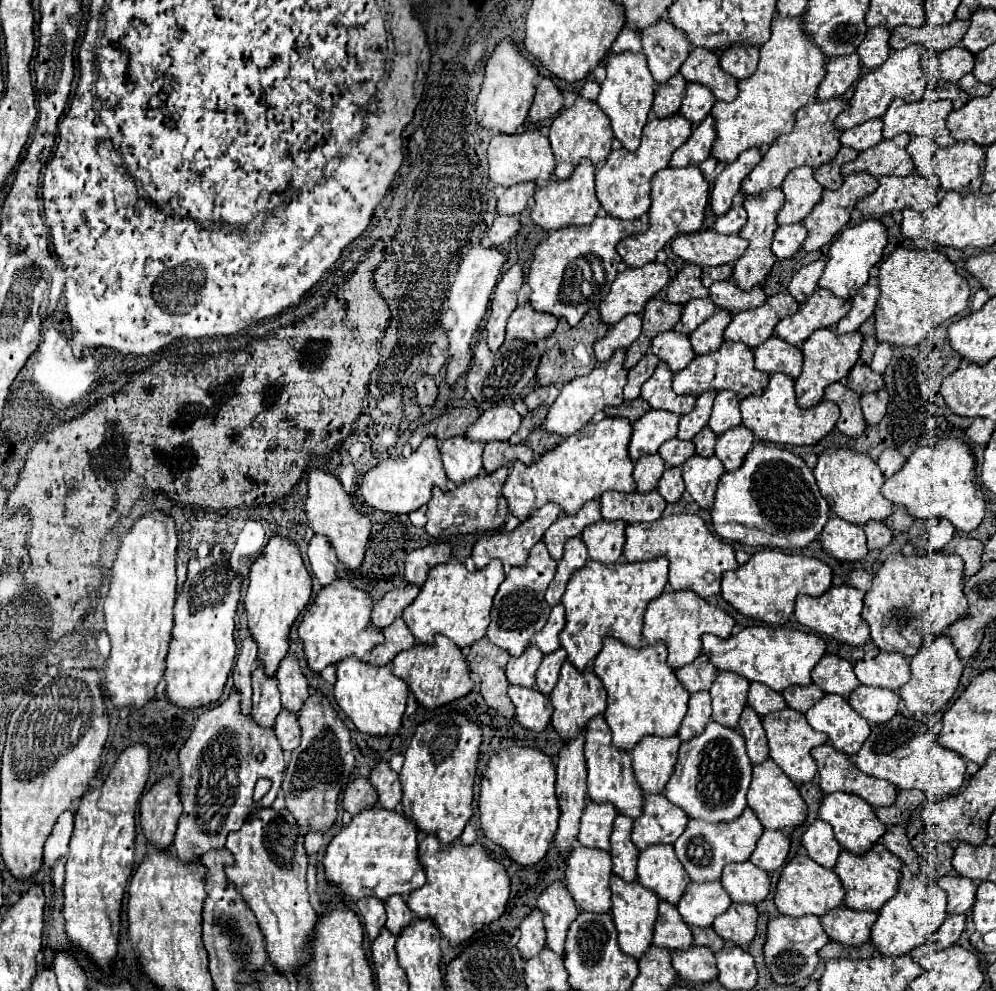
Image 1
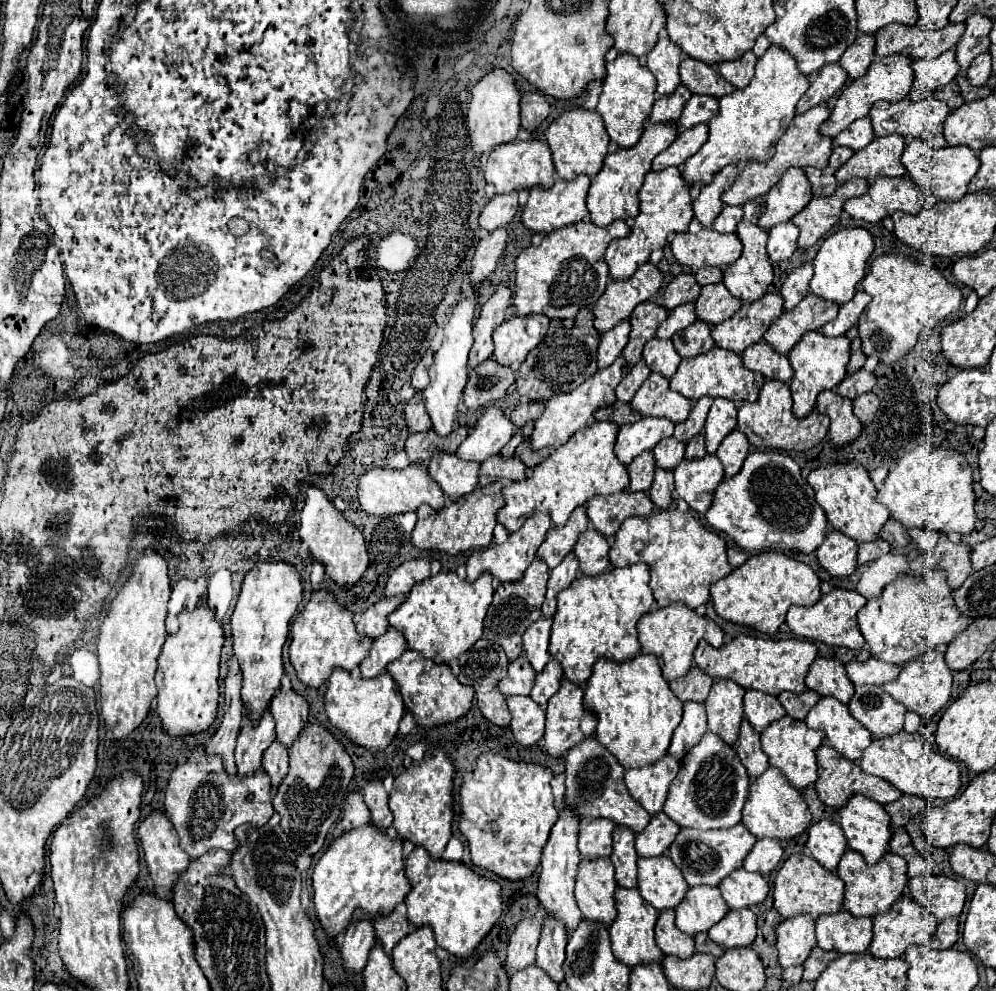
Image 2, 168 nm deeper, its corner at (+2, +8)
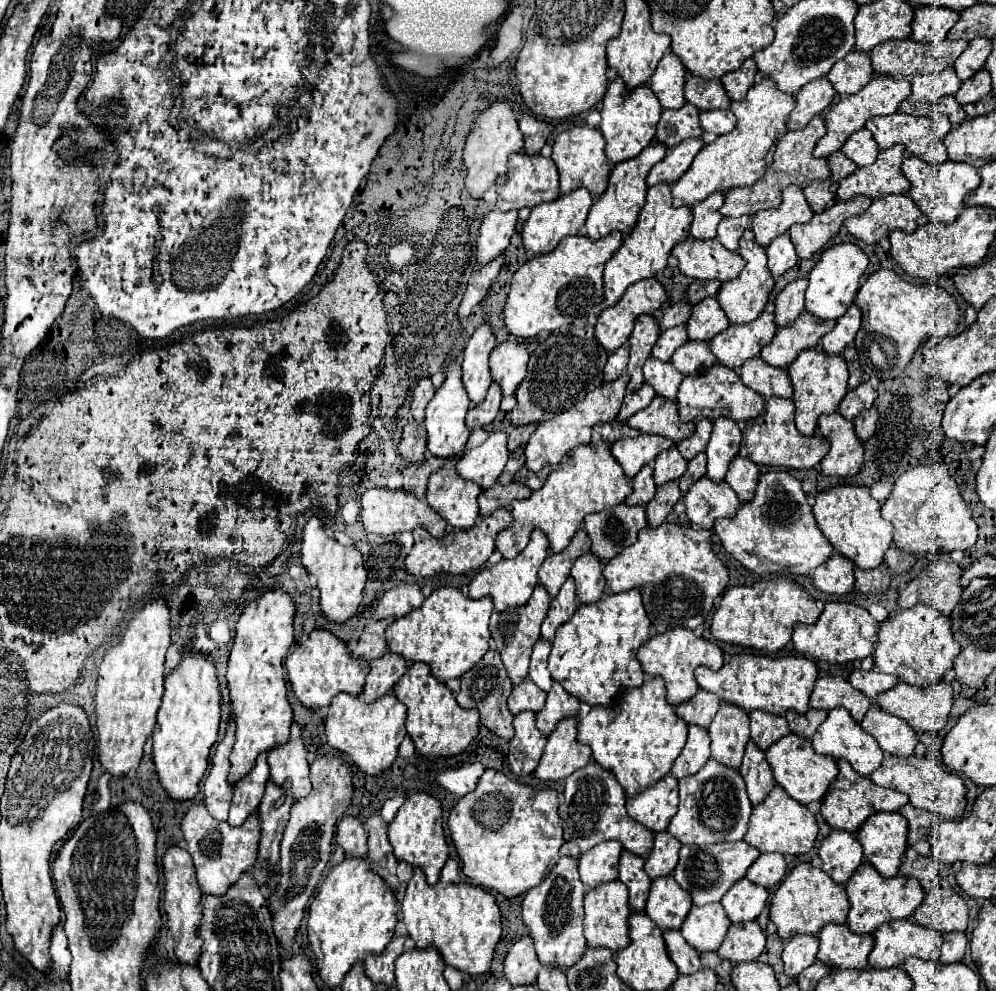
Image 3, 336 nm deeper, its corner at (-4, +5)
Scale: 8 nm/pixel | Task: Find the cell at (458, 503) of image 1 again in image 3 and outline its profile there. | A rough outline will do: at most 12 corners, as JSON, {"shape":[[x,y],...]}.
{"shape":[[508,510],[478,518],[468,532],[432,540],[416,528],[406,572],[432,578],[478,572]]}

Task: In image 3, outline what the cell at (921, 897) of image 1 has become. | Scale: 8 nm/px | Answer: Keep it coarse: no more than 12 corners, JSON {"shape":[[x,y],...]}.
{"shape":[[912,920],[874,932],[870,968],[936,962],[940,934]]}

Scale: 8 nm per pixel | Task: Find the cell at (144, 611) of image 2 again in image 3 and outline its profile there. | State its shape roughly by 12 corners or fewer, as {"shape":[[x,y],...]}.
{"shape":[[134,612],[96,684],[102,770],[142,760],[164,694],[170,612]]}

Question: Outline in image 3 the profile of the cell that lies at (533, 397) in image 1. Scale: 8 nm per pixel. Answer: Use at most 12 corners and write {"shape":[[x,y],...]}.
{"shape":[[536,424],[520,426],[508,432],[508,450],[524,446]]}

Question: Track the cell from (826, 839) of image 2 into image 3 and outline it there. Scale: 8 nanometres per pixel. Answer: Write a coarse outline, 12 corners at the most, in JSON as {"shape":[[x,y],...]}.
{"shape":[[844,830],[822,840],[822,870],[846,884],[864,864],[860,842]]}

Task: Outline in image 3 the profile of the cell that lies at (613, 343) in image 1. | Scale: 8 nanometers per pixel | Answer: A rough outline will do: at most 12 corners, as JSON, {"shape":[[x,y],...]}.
{"shape":[[628,348],[608,356],[604,382],[620,378],[628,364]]}

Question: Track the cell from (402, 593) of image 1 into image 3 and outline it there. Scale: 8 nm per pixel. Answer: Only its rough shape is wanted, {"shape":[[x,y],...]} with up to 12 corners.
{"shape":[[394,620],[366,624],[352,658],[374,660],[388,652],[384,630]]}

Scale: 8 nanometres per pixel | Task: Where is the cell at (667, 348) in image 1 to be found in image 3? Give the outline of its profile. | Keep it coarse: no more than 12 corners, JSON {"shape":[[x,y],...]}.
{"shape":[[648,358],[646,384],[658,396],[676,400],[682,376],[660,360]]}

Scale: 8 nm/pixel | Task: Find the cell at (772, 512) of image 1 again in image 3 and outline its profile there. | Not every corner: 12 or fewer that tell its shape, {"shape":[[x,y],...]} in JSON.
{"shape":[[760,476],[724,550],[758,576],[808,576],[834,548],[800,482]]}

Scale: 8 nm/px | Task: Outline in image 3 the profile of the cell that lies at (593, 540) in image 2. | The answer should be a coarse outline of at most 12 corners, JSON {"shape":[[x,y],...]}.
{"shape":[[592,556],[572,566],[576,598],[594,604],[604,594],[604,576]]}

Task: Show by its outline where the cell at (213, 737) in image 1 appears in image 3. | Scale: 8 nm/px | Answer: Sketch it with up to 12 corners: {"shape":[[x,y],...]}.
{"shape":[[196,804],[186,850],[204,894],[224,896],[256,862],[256,814],[240,828]]}

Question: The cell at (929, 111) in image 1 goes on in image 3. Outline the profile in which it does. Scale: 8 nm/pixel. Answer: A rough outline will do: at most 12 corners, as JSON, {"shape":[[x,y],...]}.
{"shape":[[896,112],[870,118],[880,150],[902,144],[908,154],[938,164],[948,160],[946,116]]}

